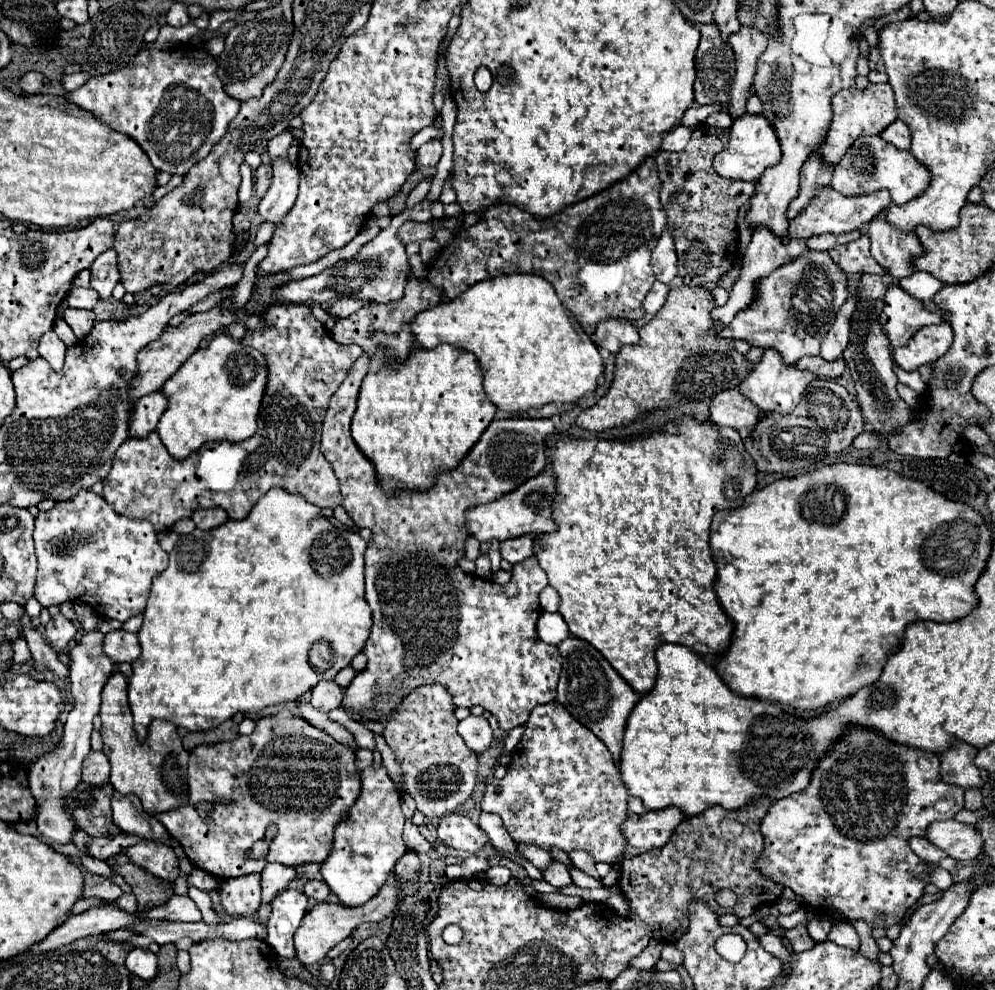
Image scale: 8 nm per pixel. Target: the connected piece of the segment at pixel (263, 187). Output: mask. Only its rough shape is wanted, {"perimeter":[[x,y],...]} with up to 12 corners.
{"perimeter":[[261,163],[255,169],[257,197],[265,195],[271,183],[271,165]]}

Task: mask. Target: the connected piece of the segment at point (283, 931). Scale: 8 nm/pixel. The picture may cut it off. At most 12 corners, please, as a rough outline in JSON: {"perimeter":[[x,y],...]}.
{"perimeter":[[285,889],[271,901],[267,943],[293,959],[293,931],[307,897]]}

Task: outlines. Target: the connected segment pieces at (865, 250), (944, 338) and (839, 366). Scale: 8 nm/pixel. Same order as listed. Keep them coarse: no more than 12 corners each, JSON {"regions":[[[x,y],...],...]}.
{"regions":[[[869,223],[861,237],[829,251],[847,273],[883,273],[870,252]],[[949,323],[919,329],[893,351],[899,367],[933,363],[953,343]],[[821,357],[799,359],[797,369],[821,379],[837,379],[845,361],[823,363]]]}

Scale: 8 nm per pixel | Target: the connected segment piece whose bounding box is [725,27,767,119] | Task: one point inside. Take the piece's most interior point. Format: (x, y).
(747, 46)

